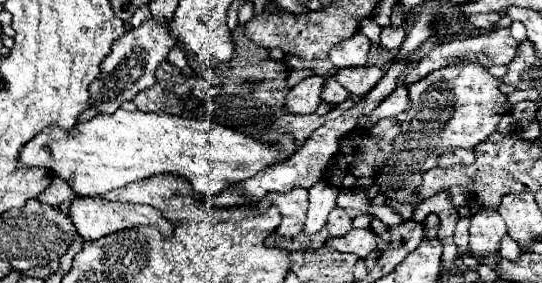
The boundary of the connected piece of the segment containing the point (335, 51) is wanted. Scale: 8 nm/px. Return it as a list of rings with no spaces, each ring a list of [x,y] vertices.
[[[356,32],[352,38],[336,44],[336,48],[332,48],[330,60],[336,68],[362,66],[362,64],[366,64],[368,50],[370,50],[370,40],[362,32]]]

